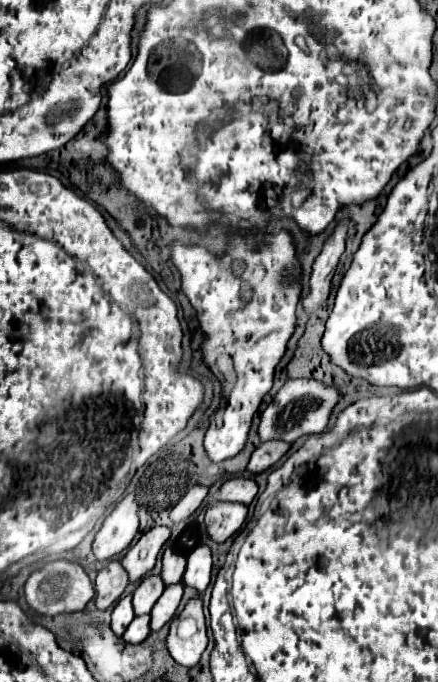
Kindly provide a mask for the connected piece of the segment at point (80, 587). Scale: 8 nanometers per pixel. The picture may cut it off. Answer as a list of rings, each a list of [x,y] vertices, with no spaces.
[[[54,559],[28,577],[24,585],[24,595],[34,611],[42,615],[58,615],[58,613],[82,611],[86,603],[94,597],[94,585],[80,563],[72,563],[68,559]]]

